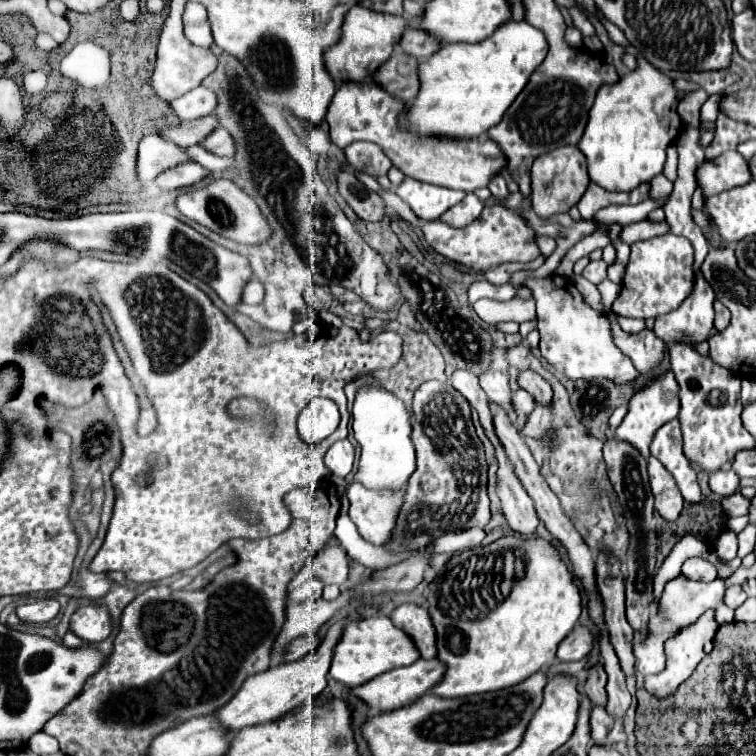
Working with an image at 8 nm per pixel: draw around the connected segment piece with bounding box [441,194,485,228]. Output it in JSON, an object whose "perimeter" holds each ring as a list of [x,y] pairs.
{"perimeter":[[[467,194],[457,206],[449,208],[447,214],[441,216],[441,220],[453,228],[461,228],[461,226],[469,226],[469,222],[473,222],[481,210],[485,208],[485,204],[475,196],[475,194]]]}

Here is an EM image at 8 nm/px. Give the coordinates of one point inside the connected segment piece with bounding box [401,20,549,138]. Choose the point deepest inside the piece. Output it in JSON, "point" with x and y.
{"point":[465,88]}

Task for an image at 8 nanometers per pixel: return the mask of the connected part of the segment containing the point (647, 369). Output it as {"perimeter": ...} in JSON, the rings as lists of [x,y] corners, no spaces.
{"perimeter":[[[611,312],[609,320],[613,320],[613,336],[617,346],[621,346],[621,350],[625,350],[625,354],[633,360],[635,368],[649,376],[663,360],[665,354],[665,344],[661,340],[655,338],[653,330],[643,330],[639,334],[627,334],[619,328],[617,324],[617,316]]]}

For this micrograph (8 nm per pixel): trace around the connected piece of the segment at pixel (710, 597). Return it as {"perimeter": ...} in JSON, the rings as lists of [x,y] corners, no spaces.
{"perimeter":[[[683,574],[677,576],[675,580],[669,580],[665,584],[661,598],[657,600],[657,614],[649,618],[649,628],[635,632],[633,636],[633,654],[635,654],[635,670],[641,672],[643,676],[647,674],[659,674],[665,670],[665,640],[671,638],[683,627],[695,624],[703,612],[715,609],[718,612],[718,622],[720,625],[734,621],[734,610],[726,606],[722,599],[725,594],[723,582],[713,580],[713,582],[695,582],[685,578]]]}

